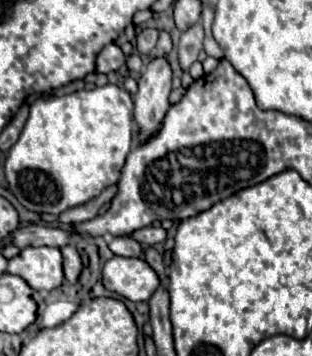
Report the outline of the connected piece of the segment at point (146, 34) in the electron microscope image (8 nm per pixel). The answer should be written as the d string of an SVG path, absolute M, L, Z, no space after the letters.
M157 28L141 30L141 34L137 36L137 50L139 50L139 54L149 54L155 48L157 40L159 40L159 30Z

